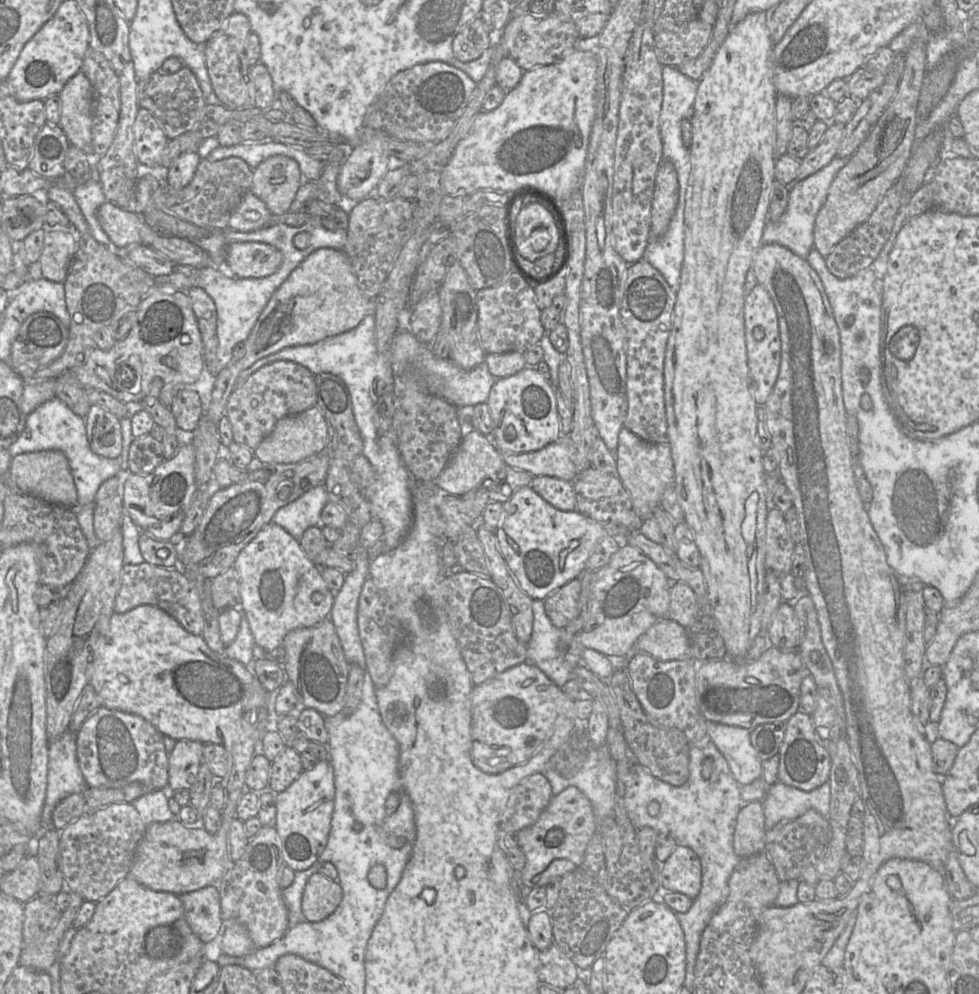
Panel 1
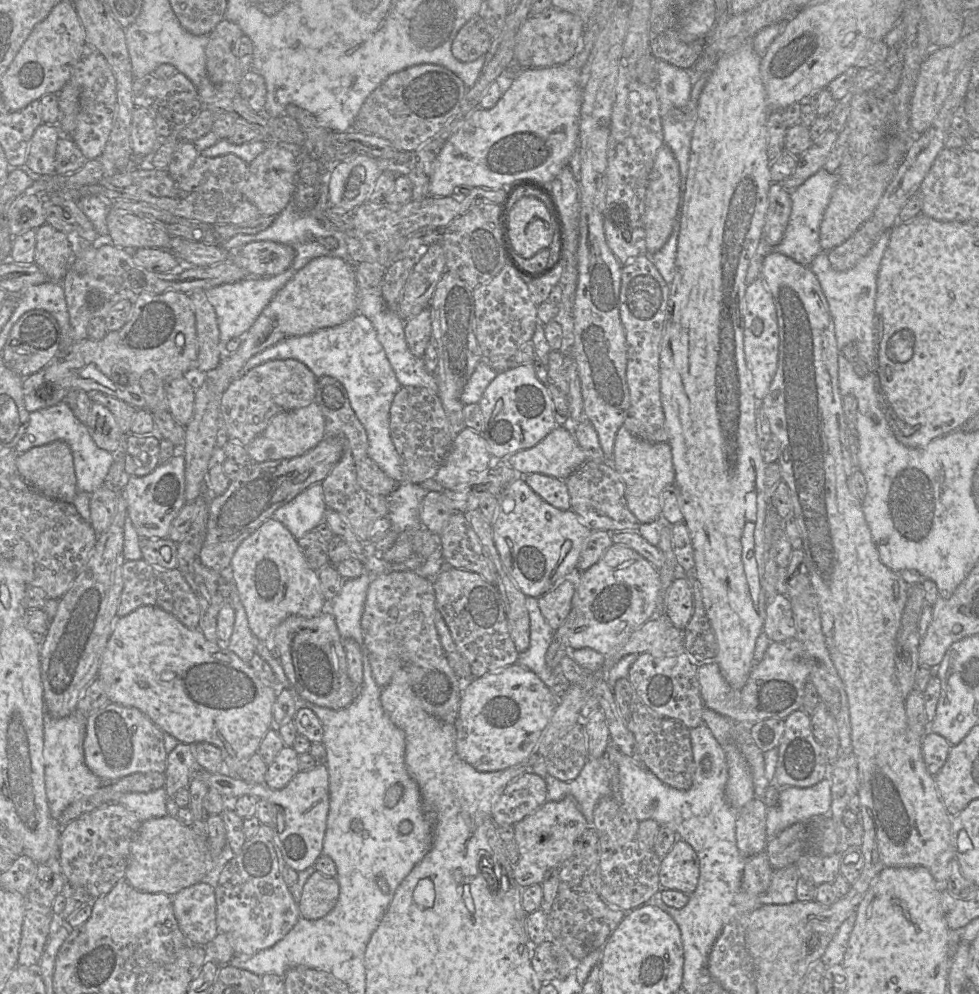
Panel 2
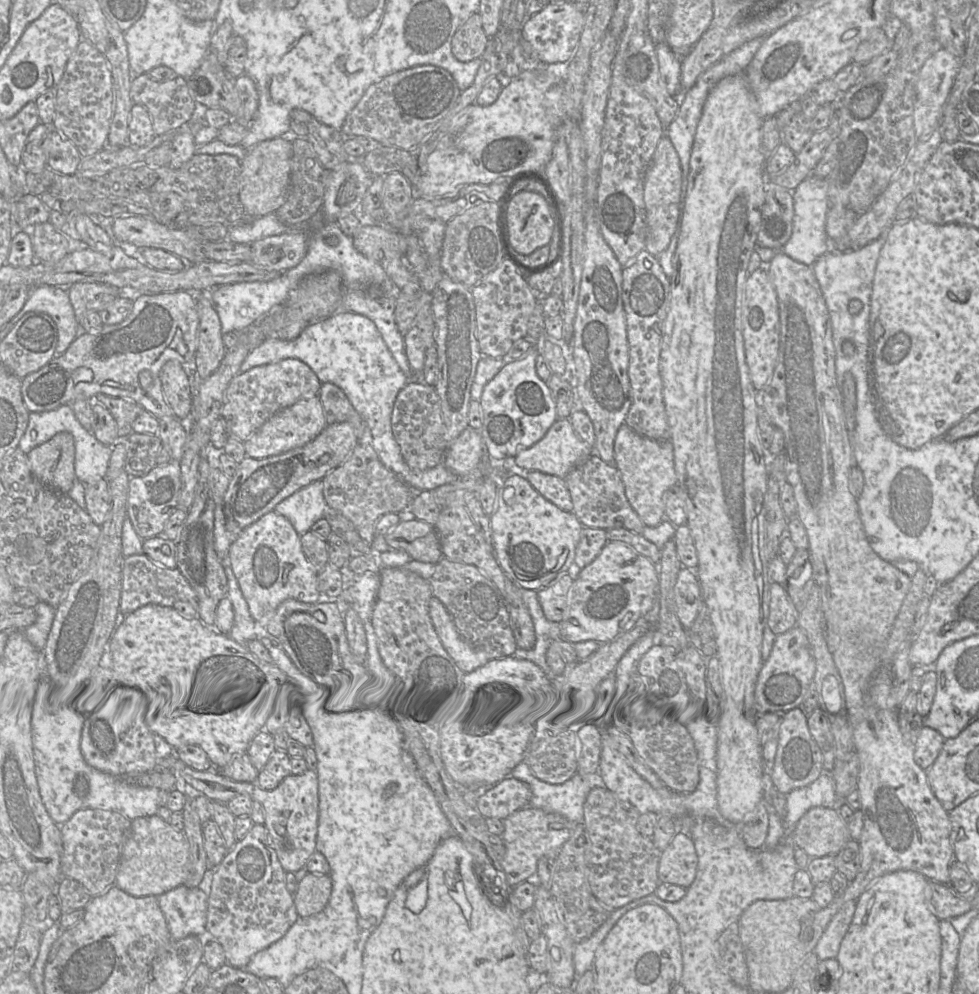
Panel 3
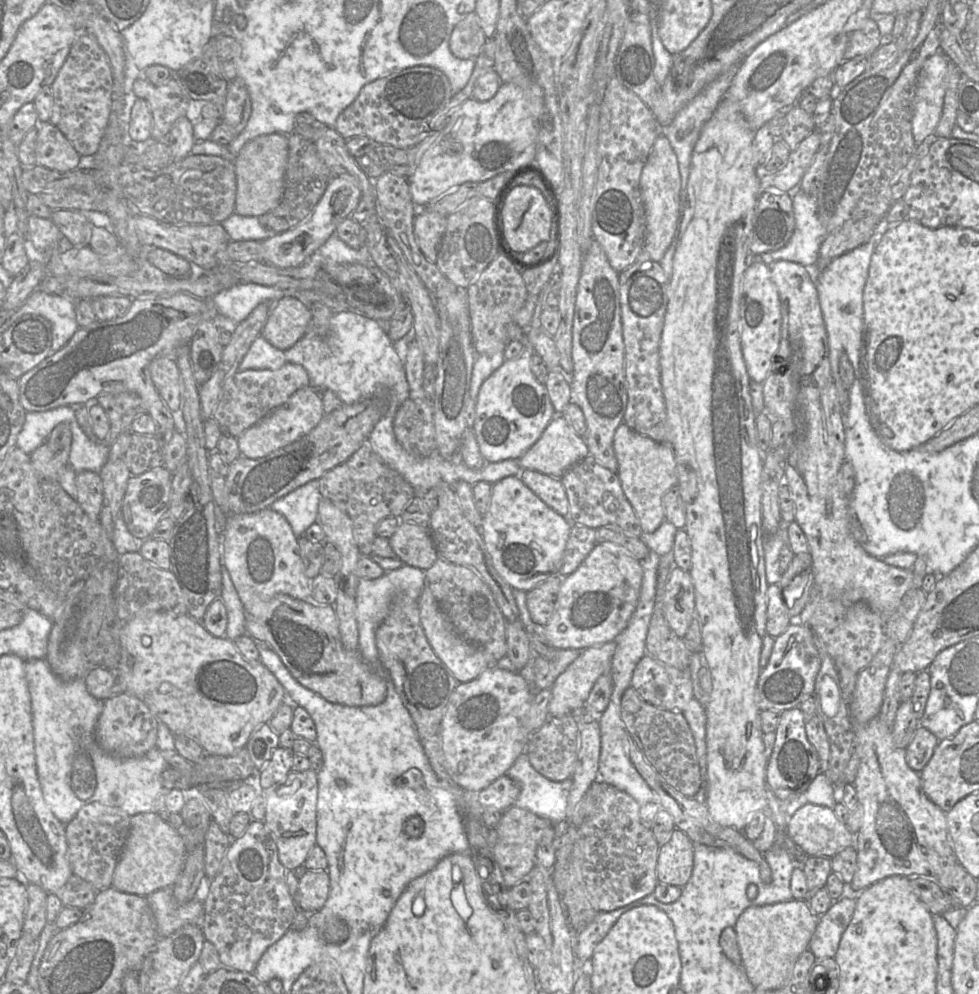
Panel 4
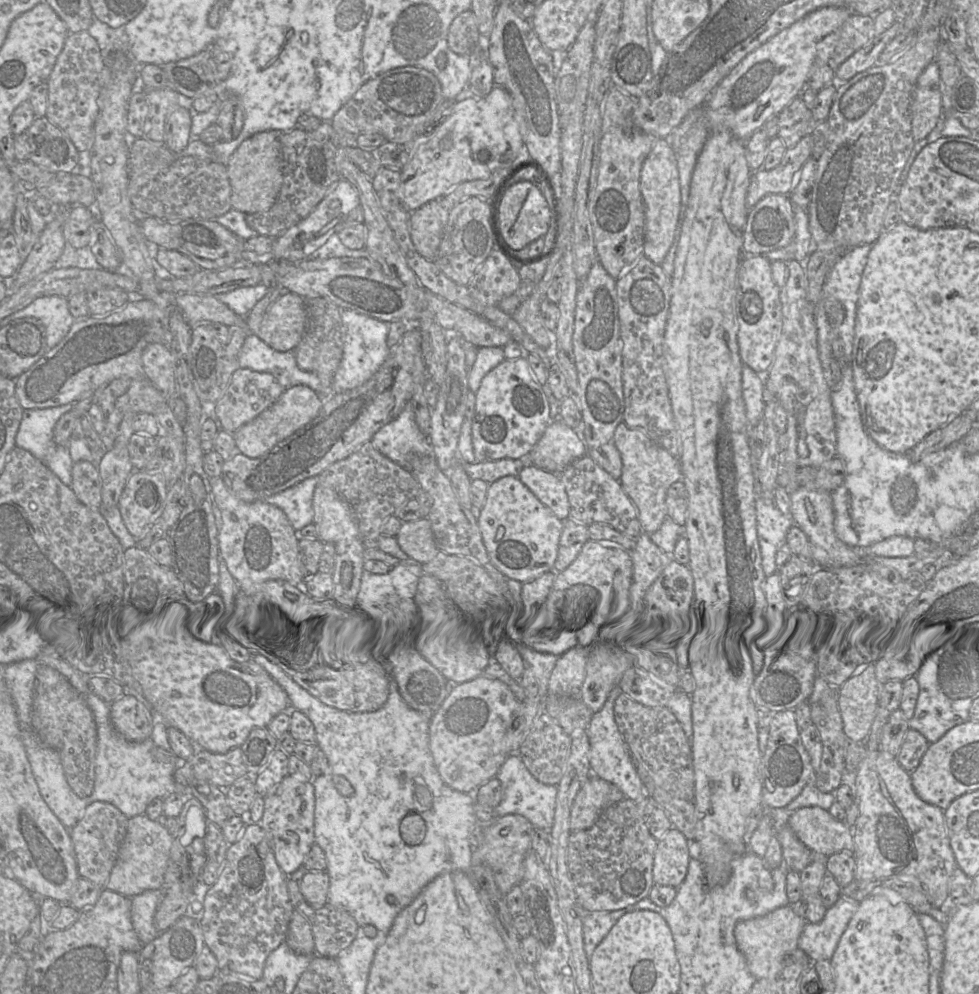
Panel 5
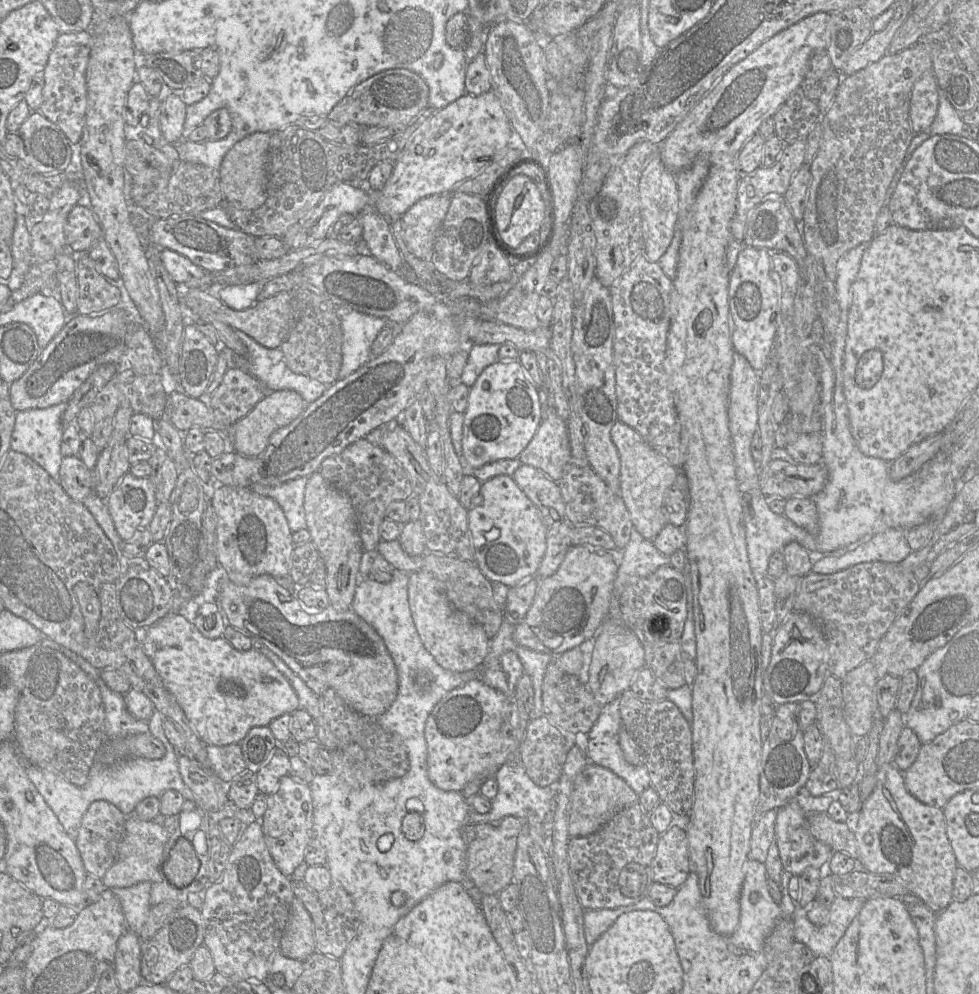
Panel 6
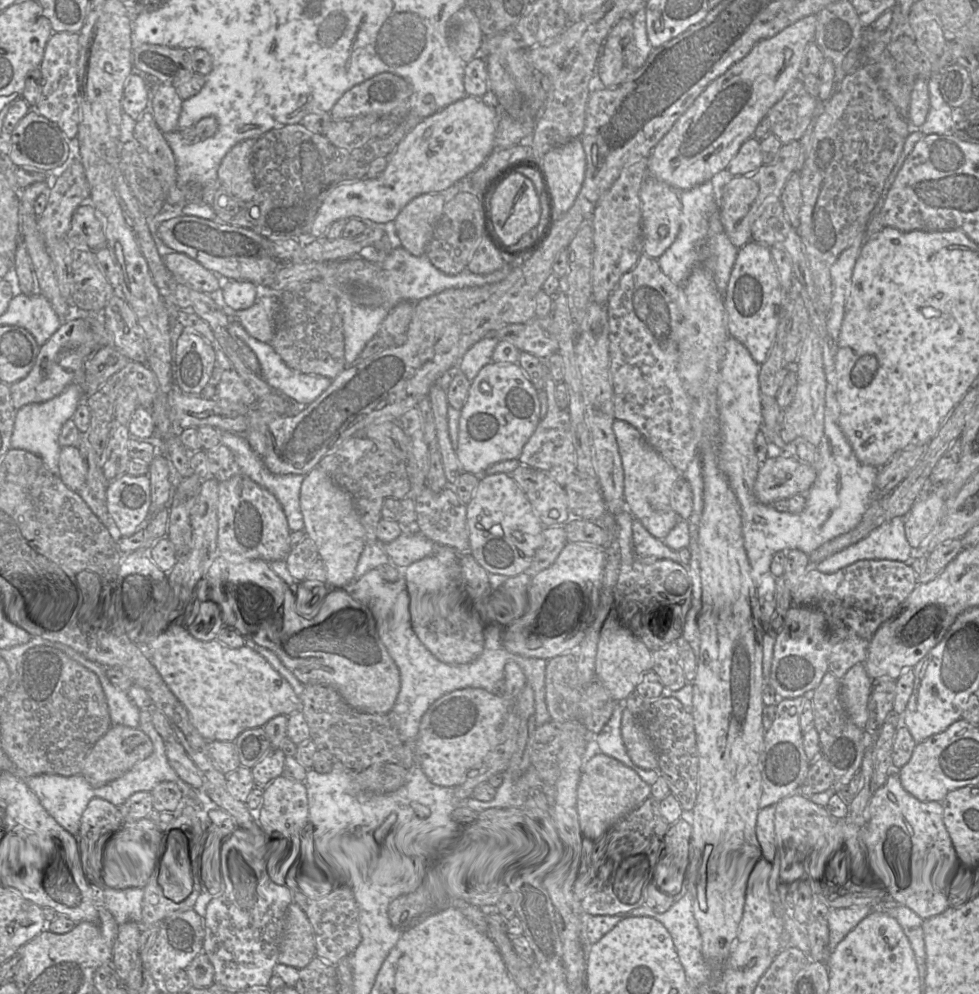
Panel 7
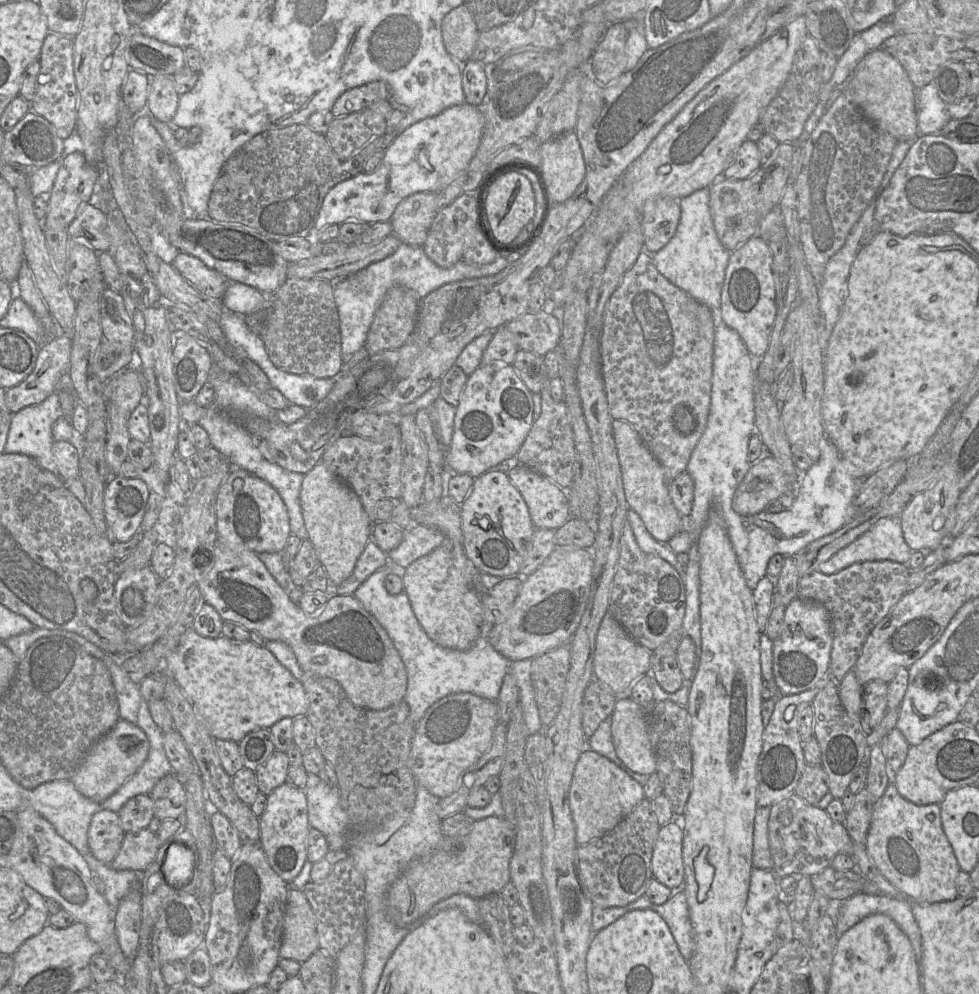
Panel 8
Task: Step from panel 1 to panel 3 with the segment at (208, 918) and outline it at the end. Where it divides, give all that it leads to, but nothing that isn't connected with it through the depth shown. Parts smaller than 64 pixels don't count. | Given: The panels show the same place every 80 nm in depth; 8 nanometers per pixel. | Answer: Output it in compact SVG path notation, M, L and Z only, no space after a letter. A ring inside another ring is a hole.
M181 885L157 897L164 914L172 940L180 940L190 935L206 936L208 895L198 887Z

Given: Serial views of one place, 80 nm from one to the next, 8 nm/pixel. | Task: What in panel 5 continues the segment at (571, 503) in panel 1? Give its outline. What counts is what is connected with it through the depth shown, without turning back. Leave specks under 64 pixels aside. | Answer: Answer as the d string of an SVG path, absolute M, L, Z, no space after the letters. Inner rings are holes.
M526 463L518 478L557 518L564 521L569 517L569 501L559 474Z

